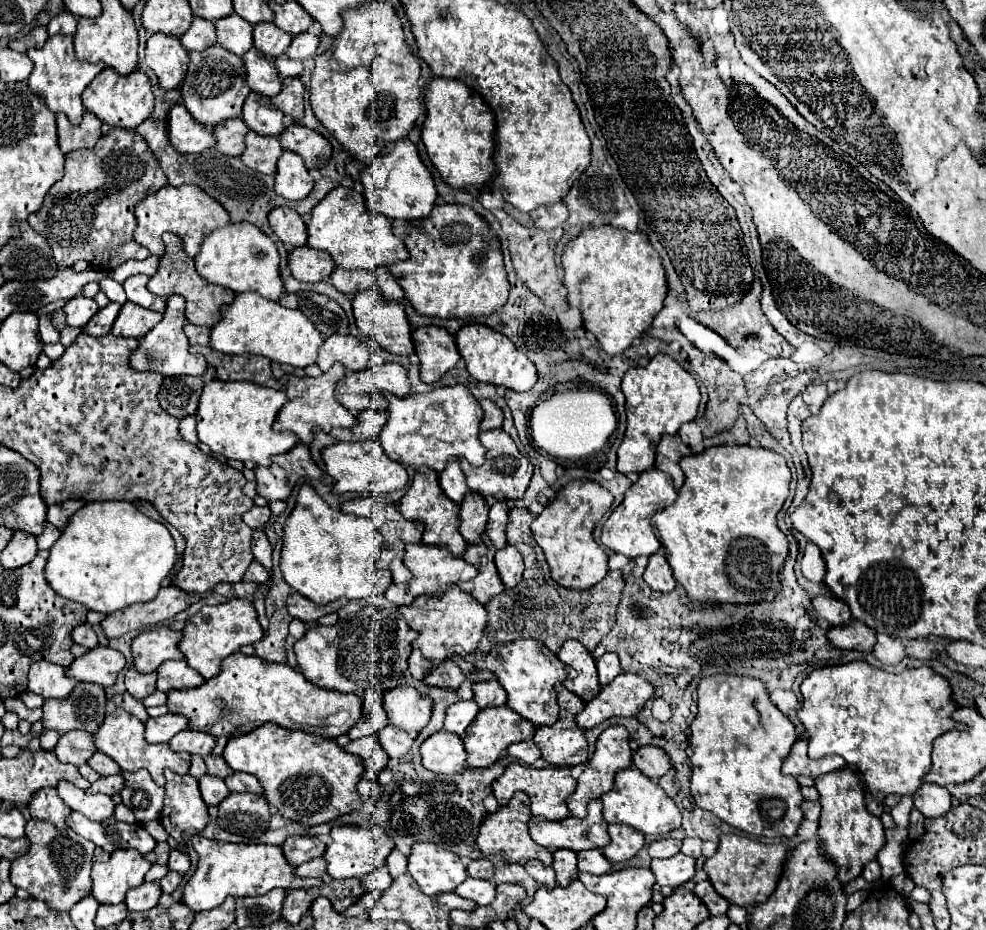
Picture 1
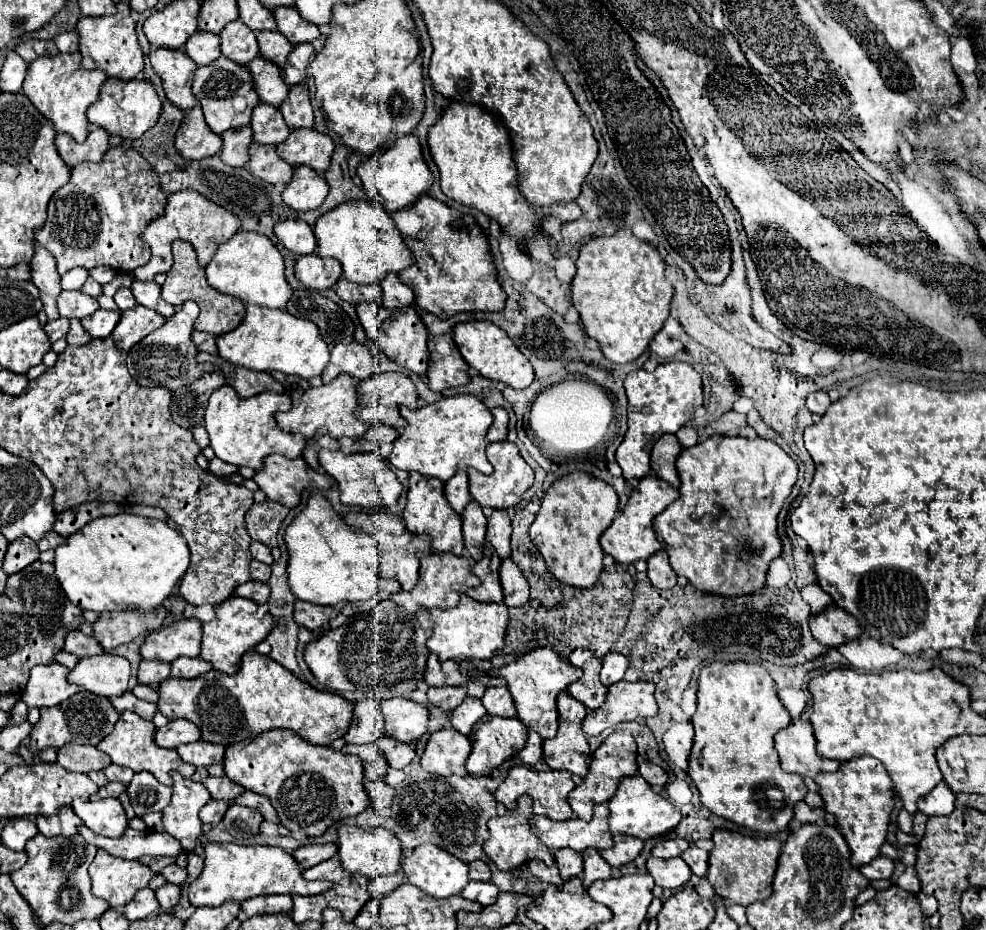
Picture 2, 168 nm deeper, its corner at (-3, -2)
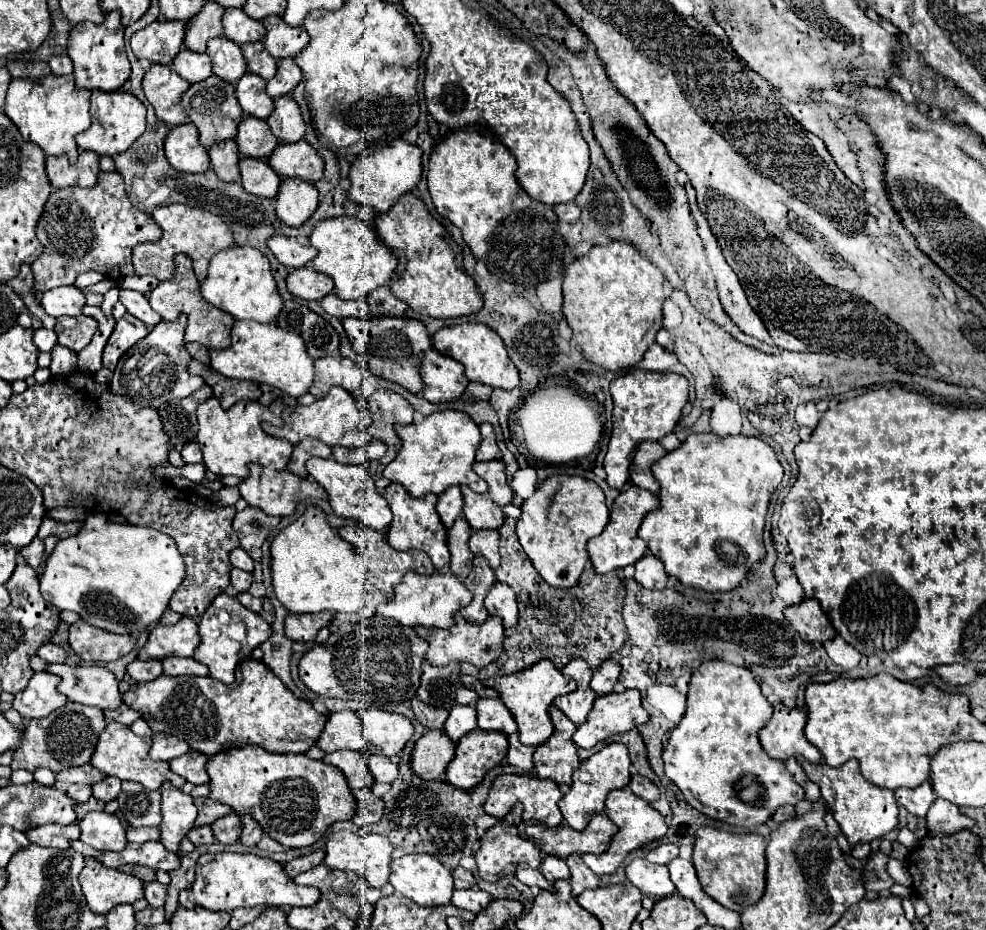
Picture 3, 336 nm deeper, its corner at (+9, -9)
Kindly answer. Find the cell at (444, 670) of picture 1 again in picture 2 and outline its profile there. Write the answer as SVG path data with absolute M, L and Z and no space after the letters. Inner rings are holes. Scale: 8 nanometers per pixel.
M443 685L443 687L429 687L427 697L433 705L453 711L465 697L467 697L467 687L465 685Z

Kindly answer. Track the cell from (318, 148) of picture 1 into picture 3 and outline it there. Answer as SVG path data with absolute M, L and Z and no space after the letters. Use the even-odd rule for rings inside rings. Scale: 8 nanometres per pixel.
M299 140L295 144L279 144L269 158L269 166L281 178L317 182L323 178L325 162L305 140Z

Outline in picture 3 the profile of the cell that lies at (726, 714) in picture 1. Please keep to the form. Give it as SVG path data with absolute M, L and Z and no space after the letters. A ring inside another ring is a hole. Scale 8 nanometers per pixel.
M723 660L703 662L689 680L687 710L681 722L671 730L669 740L663 746L665 776L679 786L685 800L695 810L713 820L721 820L743 828L765 824L779 806L797 804L805 796L805 790L793 780L785 764L767 756L759 744L757 728L765 726L771 714L773 706L761 694L759 684L747 668L739 668Z

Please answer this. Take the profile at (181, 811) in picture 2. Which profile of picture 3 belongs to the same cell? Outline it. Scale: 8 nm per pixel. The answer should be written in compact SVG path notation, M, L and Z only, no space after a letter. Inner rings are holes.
M163 782L161 786L161 814L163 822L159 826L161 830L161 844L177 852L179 842L187 836L187 832L193 828L193 822L197 818L197 808L193 804L193 798L179 788L175 788L171 782Z

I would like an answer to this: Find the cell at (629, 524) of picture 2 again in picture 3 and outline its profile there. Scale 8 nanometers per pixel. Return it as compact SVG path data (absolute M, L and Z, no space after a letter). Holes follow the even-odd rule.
M629 486L625 492L621 492L615 498L615 502L611 506L609 524L605 526L605 530L599 536L593 536L587 544L589 560L597 574L605 574L611 570L625 568L627 564L635 564L639 558L643 558L647 554L647 544L637 536L637 528L639 528L641 520L645 518L645 514L655 510L657 506L659 506L659 498L655 494L651 494L649 490L643 490L637 486Z

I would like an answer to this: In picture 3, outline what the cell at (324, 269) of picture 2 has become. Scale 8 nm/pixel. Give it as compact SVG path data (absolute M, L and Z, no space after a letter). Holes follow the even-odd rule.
M305 266L287 276L287 288L295 298L319 300L333 292L333 280L327 274L319 274L317 270Z

